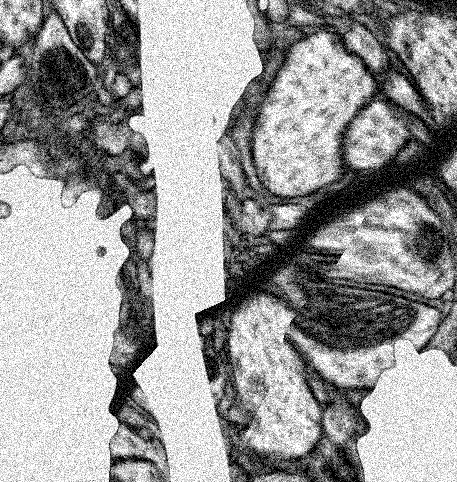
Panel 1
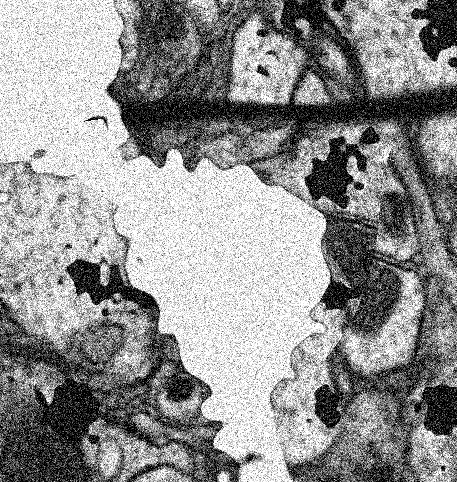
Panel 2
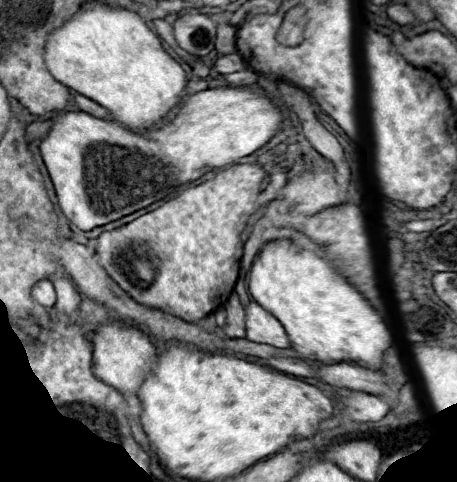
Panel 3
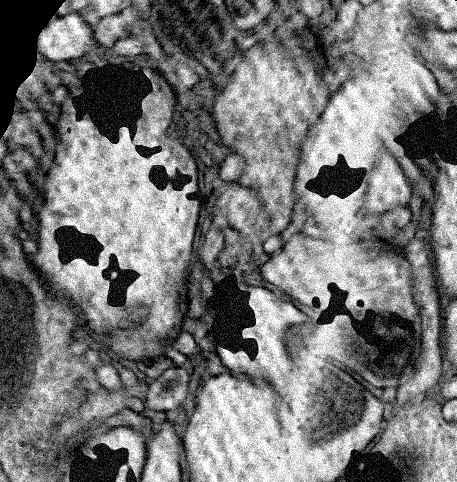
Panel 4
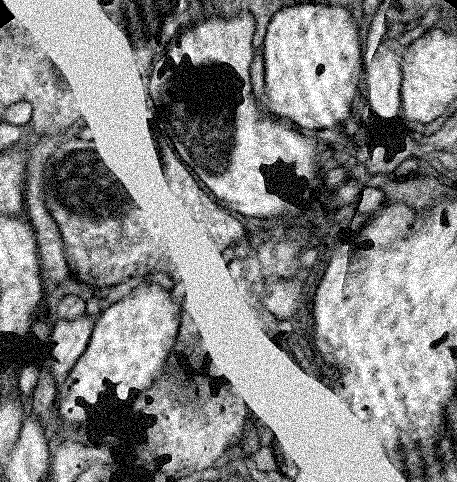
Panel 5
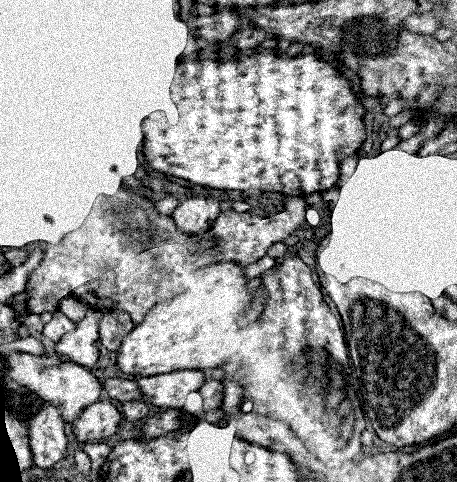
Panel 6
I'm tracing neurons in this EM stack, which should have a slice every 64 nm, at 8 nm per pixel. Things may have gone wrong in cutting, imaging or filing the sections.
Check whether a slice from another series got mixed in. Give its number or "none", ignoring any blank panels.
none

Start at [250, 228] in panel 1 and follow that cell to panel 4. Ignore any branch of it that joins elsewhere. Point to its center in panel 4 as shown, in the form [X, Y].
[240, 210]

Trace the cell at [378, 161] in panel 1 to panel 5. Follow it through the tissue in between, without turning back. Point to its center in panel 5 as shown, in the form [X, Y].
[69, 342]

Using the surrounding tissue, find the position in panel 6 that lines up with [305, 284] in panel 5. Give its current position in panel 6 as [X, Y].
[216, 200]

